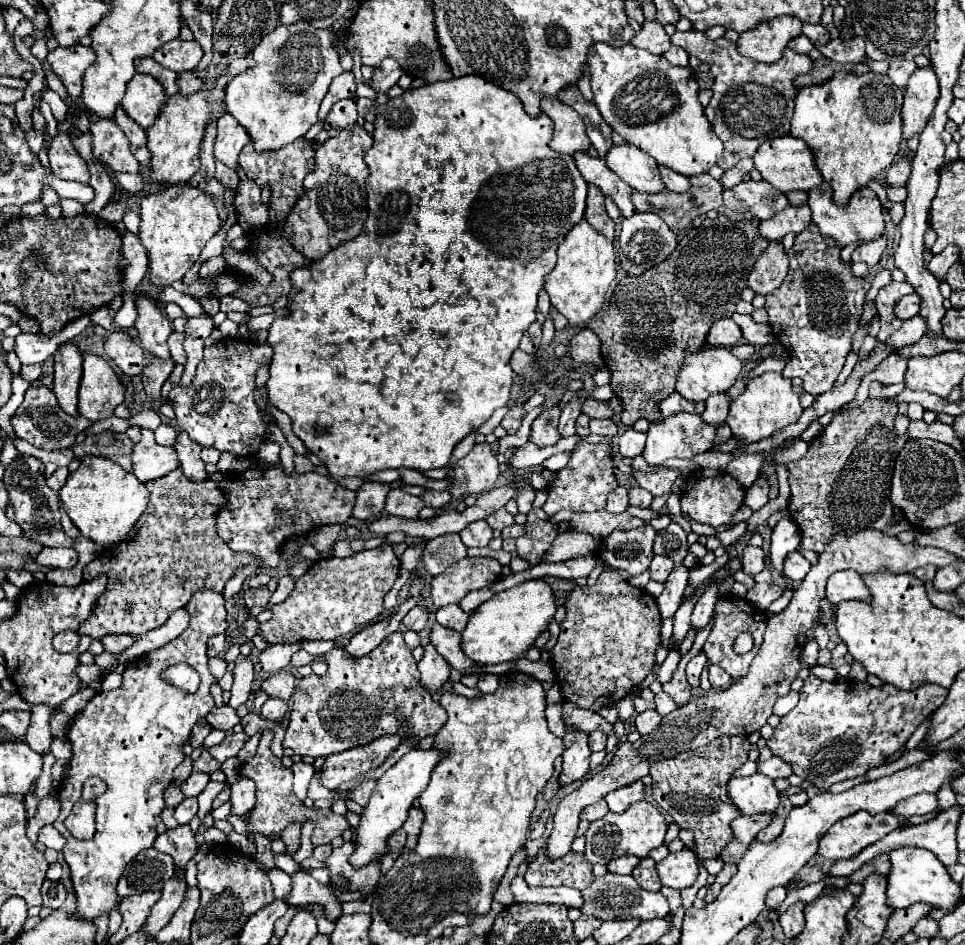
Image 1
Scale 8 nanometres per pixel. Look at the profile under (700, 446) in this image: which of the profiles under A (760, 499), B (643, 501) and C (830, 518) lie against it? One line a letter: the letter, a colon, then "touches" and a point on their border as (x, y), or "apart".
A: apart
B: apart
C: apart

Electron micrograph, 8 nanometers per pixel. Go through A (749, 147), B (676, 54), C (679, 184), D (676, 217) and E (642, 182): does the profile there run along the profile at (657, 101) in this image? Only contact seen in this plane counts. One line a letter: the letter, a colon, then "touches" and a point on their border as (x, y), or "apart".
A: touches (715, 133)
B: touches (672, 63)
C: touches (673, 170)
D: touches (698, 173)
E: touches (643, 151)

